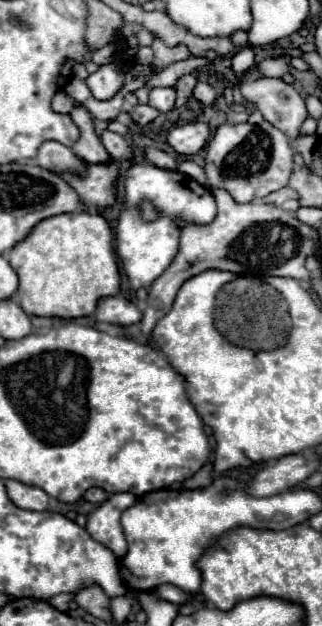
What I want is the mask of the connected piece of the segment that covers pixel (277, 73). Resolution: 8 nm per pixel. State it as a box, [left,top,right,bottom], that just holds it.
[255,55,291,77]

